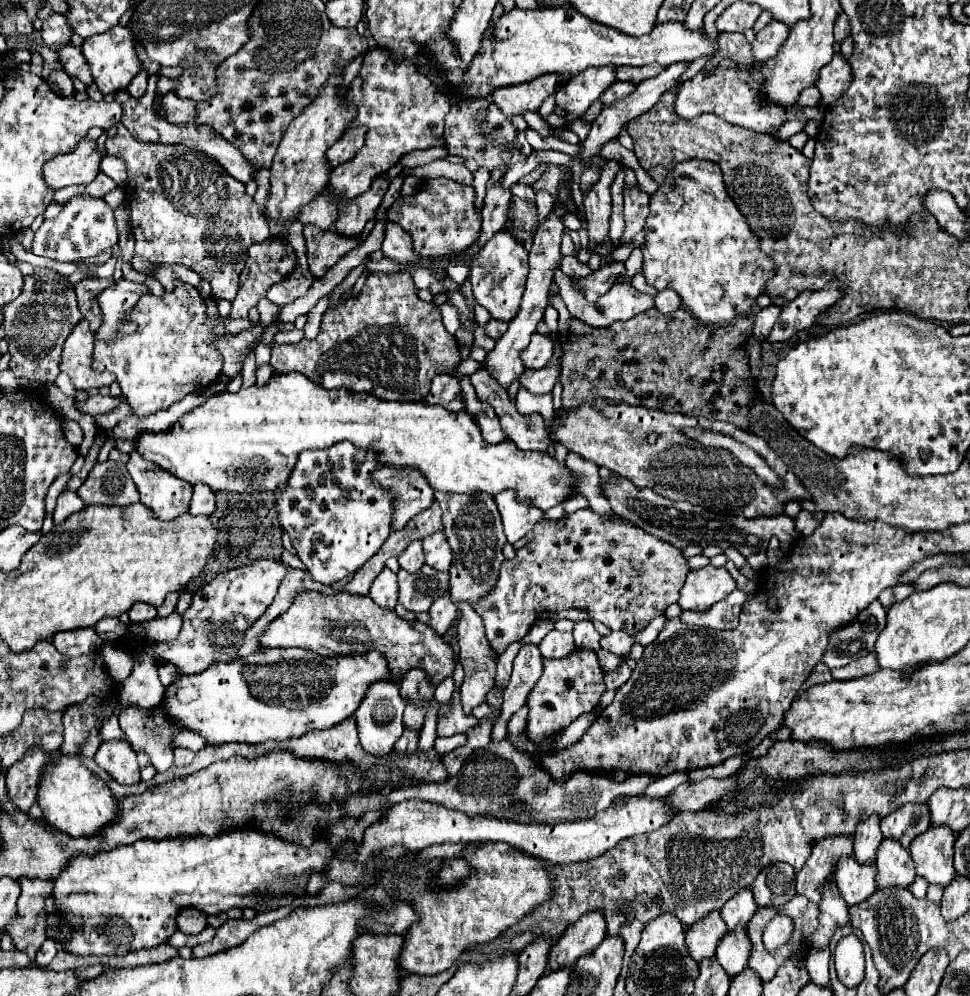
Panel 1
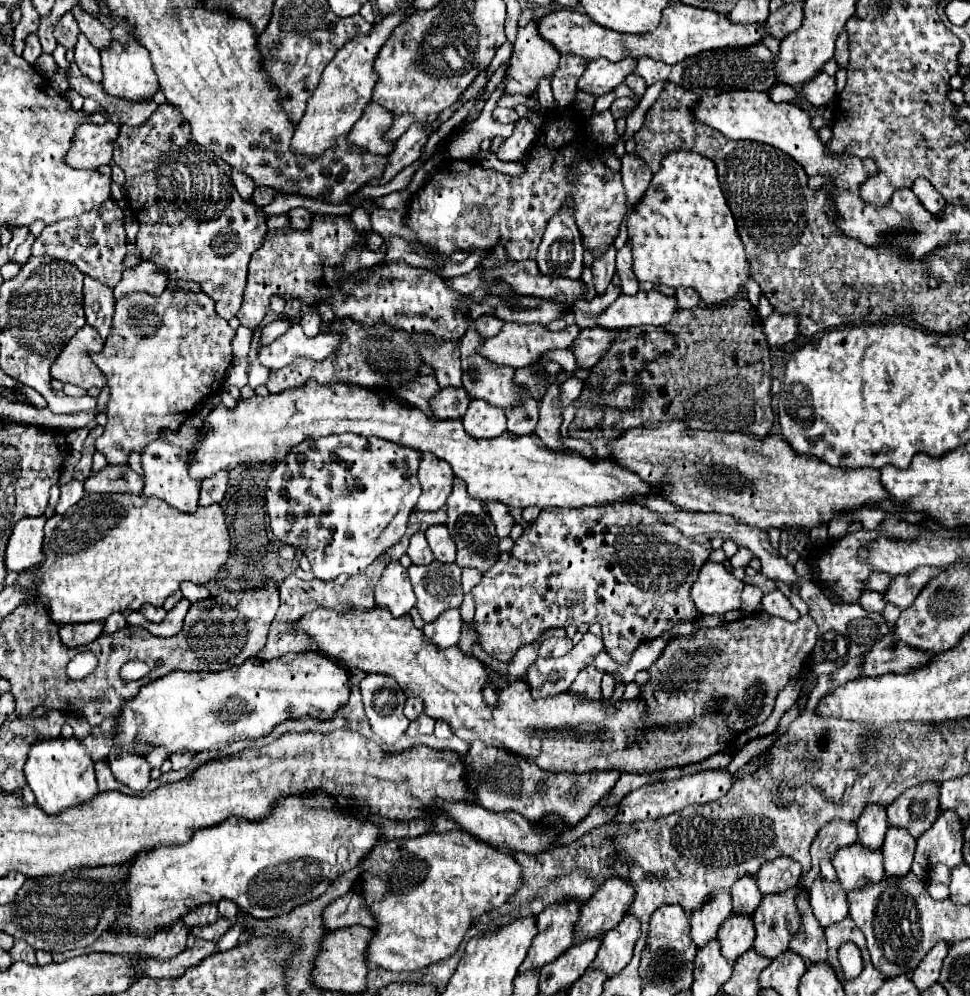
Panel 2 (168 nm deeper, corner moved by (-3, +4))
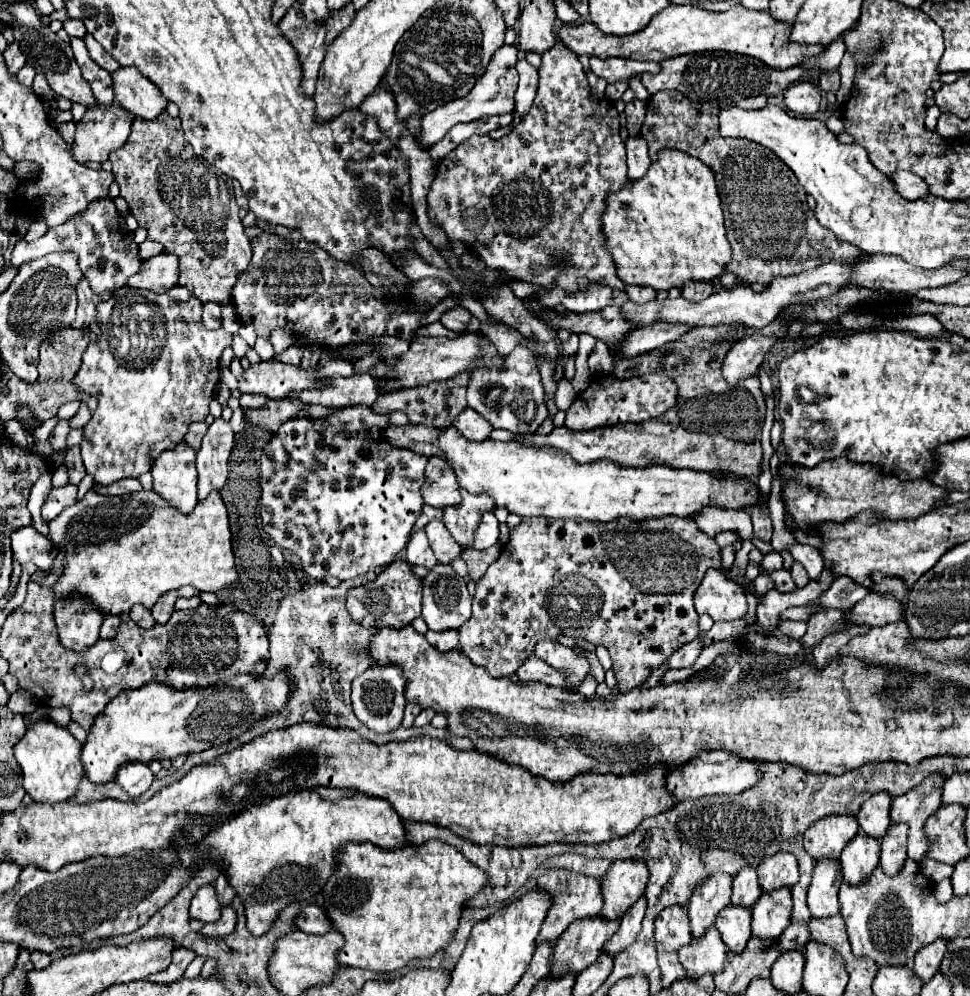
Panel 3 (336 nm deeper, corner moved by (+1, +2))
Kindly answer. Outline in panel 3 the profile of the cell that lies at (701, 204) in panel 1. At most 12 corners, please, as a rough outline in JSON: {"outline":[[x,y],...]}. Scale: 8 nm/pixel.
{"outline":[[681,150],[607,198],[619,278],[655,290],[731,264],[713,172]]}

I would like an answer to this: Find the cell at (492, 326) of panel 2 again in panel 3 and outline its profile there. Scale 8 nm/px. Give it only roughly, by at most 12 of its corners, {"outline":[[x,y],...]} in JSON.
{"outline":[[453,308],[441,316],[441,322],[463,332],[471,320],[465,308]]}

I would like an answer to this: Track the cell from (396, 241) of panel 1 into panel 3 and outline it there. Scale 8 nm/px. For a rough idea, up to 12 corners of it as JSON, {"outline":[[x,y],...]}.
{"outline":[[533,352],[471,372],[467,406],[533,434],[549,416]]}

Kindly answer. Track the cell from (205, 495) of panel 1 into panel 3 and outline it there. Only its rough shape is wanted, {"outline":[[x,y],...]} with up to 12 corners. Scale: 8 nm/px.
{"outline":[[217,418],[197,452],[199,502],[227,482],[235,432]]}

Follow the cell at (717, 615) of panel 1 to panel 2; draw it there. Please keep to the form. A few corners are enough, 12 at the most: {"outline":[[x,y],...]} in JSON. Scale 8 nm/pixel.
{"outline":[[747,584],[739,612],[757,610],[763,592],[755,584]]}

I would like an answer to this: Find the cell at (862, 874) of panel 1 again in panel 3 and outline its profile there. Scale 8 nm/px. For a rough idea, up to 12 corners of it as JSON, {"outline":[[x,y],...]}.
{"outline":[[857,834],[839,858],[849,884],[879,866],[881,844]]}

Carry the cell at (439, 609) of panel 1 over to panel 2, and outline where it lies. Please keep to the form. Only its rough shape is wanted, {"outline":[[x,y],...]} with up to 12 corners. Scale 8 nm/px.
{"outline":[[459,610],[443,612],[423,628],[429,642],[449,648],[459,642]]}

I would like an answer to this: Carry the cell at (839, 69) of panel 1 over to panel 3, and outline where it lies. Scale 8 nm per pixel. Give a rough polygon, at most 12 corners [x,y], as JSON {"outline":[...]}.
{"outline":[[801,80],[785,90],[785,106],[797,116],[813,116],[821,92]]}

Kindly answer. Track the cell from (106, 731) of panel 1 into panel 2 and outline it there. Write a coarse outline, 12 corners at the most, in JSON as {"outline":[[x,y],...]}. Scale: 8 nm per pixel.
{"outline":[[155,746],[147,754],[147,762],[153,768],[161,768],[167,760],[163,746]]}

